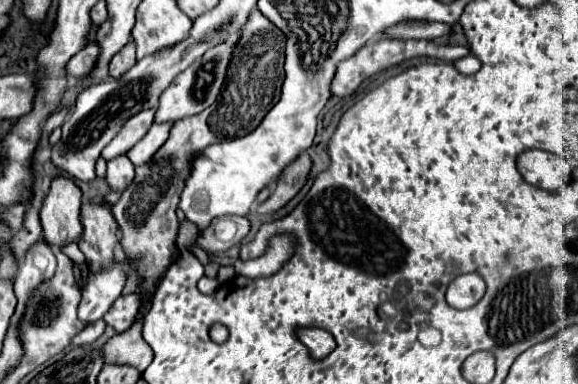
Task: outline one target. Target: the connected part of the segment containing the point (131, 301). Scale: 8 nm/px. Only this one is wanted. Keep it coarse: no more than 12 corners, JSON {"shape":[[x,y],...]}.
{"shape":[[137,294],[119,296],[105,322],[117,332],[135,322]]}

